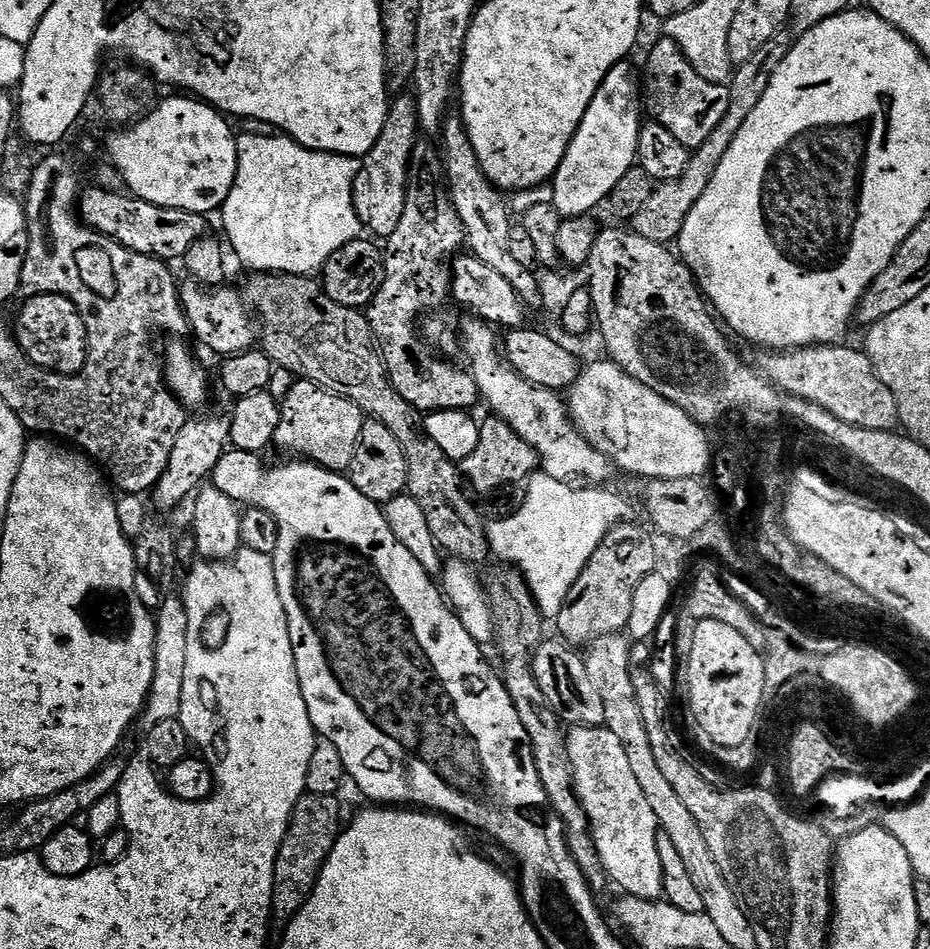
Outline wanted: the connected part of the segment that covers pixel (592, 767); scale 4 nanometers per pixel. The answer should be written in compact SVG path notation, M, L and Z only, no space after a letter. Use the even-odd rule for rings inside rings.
M573 727L566 736L568 764L572 767L572 789L582 802L586 814L590 818L592 837L603 868L609 879L618 884L625 895L657 901L664 890L661 859L658 855L658 825L654 818L654 810L650 810L650 802L646 802L646 794L642 794L642 786L634 778L630 761L626 759L626 750L622 750L622 742L608 728Z

